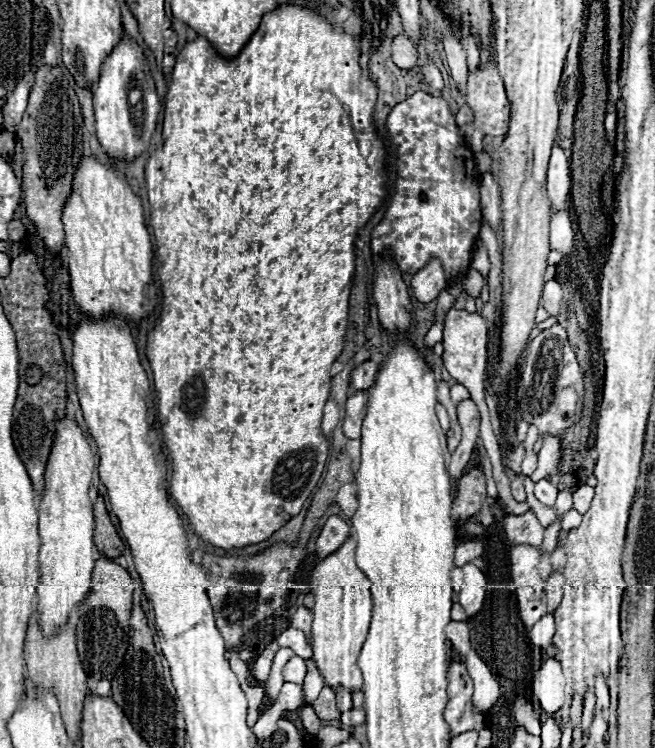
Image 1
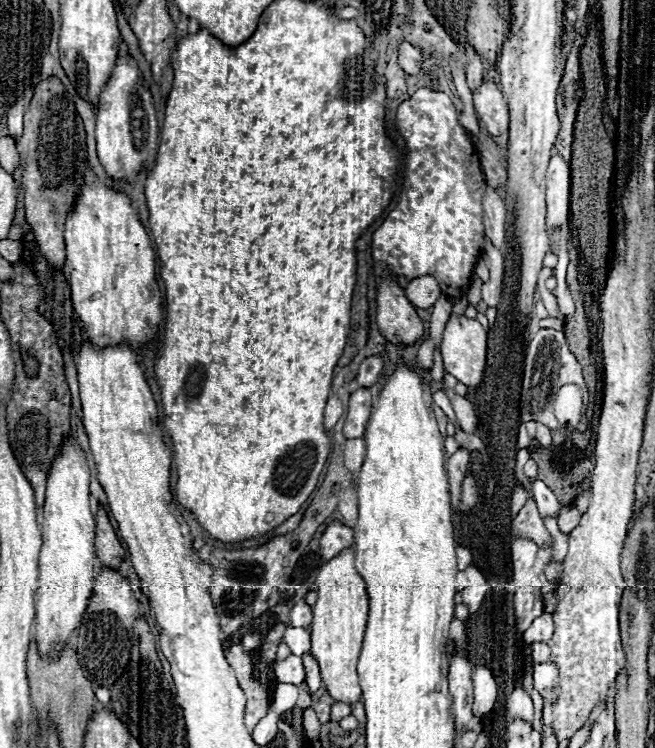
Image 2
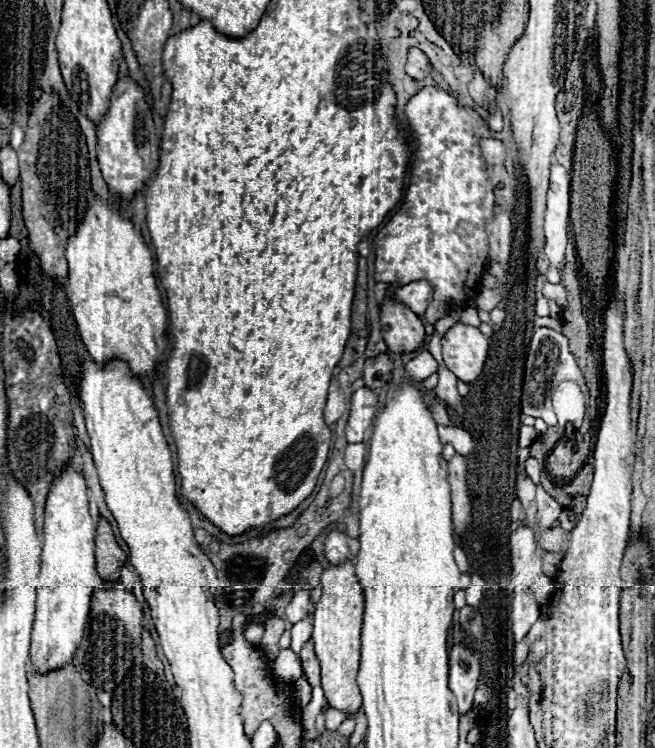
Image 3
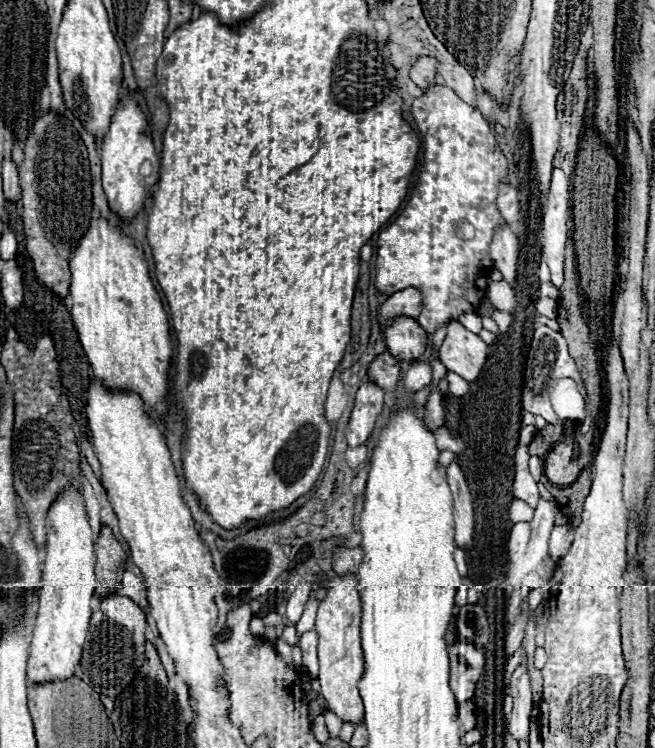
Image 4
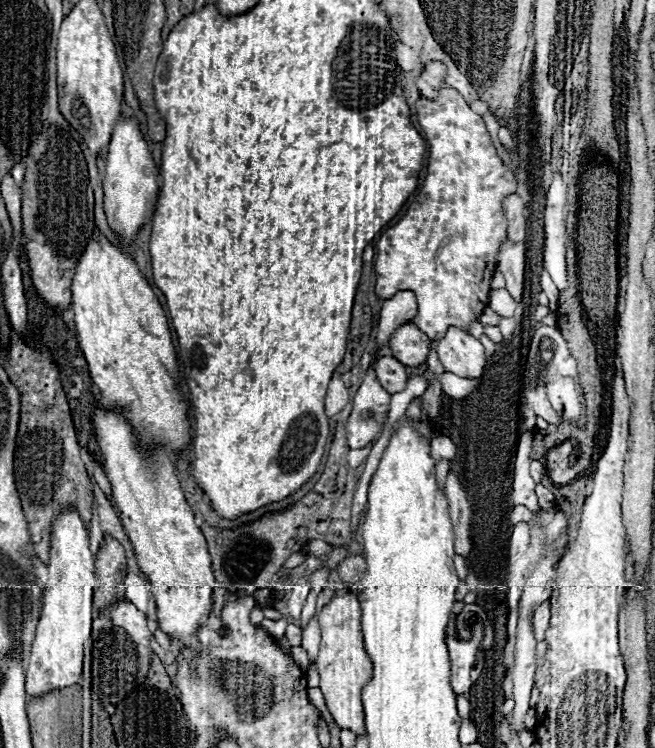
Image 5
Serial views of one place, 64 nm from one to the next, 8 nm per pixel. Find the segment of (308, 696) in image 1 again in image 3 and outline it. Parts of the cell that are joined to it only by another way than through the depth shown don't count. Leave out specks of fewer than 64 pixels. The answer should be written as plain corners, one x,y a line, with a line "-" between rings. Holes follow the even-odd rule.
312,640
306,642
306,646
302,648
300,660
302,660
302,668
304,668
304,674
306,674
306,680
310,682
310,686
320,686
320,662
314,654

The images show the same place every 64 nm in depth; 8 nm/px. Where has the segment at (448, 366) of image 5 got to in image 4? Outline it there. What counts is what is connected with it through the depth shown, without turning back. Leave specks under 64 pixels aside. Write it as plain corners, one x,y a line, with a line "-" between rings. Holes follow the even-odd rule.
450,322
440,346
440,362
460,378
474,382
486,362
488,344
460,322

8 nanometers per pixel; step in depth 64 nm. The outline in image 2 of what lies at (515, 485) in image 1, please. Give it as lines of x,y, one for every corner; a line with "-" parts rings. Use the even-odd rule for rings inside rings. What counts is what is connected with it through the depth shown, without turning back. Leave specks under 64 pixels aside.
518,484
514,486
514,492
512,492
512,516
516,516
524,504
526,504
526,490

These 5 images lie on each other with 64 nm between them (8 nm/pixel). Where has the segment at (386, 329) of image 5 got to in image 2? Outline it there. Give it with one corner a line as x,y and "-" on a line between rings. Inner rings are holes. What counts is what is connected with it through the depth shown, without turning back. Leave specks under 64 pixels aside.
432,274
418,276
418,278
410,280
410,284
406,286
406,296
416,308
430,308
436,302
436,298
440,296
440,292
442,292
440,282

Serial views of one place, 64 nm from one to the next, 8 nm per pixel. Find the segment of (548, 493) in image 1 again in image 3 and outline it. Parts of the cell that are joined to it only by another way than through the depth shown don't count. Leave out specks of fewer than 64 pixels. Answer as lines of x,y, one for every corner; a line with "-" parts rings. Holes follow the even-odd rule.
542,484
536,486
536,502
538,502
538,514
536,514
536,520
540,524
540,528
550,528
560,512
562,512
562,504
558,504
544,488

